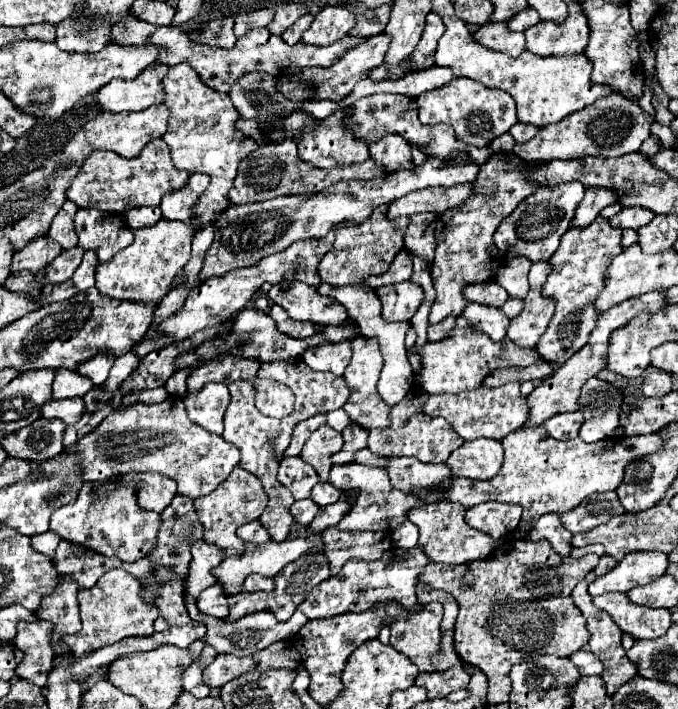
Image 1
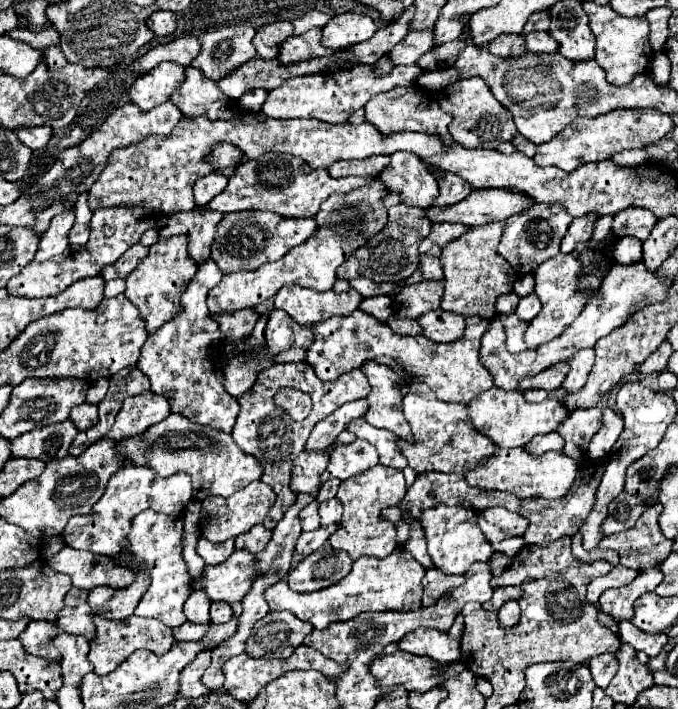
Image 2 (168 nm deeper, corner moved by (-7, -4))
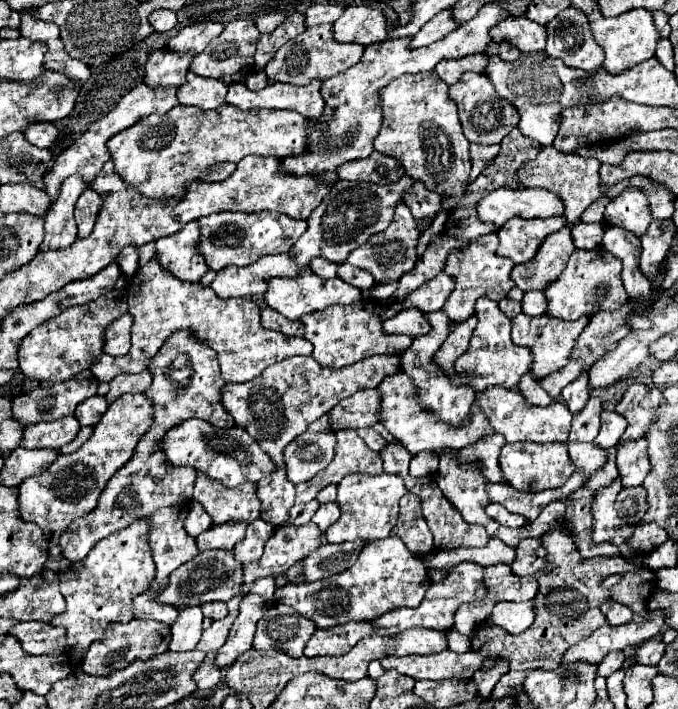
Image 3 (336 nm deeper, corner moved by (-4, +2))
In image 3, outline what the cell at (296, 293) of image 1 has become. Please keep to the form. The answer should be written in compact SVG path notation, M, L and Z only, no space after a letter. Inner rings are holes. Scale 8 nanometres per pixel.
M308 268L304 274L300 274L296 278L270 278L268 292L264 294L264 300L270 308L278 310L288 320L298 320L308 312L318 312L318 310L324 310L324 308L334 306L334 304L354 304L354 302L362 300L362 292L358 288L346 284L340 278L322 280Z

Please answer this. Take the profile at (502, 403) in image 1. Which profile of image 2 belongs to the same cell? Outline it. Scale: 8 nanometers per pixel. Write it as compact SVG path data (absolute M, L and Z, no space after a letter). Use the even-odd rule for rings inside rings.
M493 386L487 392L481 392L481 396L473 398L473 402L469 402L467 408L475 428L501 448L519 448L519 446L523 448L527 442L531 442L539 434L557 432L557 426L569 416L569 410L565 410L565 404L561 404L555 398L547 398L541 404L531 404L531 402L525 402L519 390L501 390L497 386Z

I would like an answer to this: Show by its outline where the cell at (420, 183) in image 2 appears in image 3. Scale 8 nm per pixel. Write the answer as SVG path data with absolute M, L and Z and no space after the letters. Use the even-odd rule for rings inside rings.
M414 180L412 192L404 192L402 194L402 202L410 208L410 212L412 212L412 216L416 220L424 220L424 226L430 226L432 218L440 210L440 206L438 206L440 204L438 192L426 190L422 180Z

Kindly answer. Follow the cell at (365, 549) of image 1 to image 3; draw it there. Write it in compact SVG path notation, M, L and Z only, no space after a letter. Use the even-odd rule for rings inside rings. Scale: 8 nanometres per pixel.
M350 474L338 484L338 504L342 516L334 522L324 534L328 542L348 542L348 540L364 540L376 542L390 536L396 520L398 520L398 502L406 494L406 486L402 476L398 474Z

